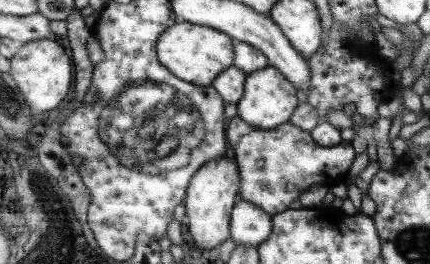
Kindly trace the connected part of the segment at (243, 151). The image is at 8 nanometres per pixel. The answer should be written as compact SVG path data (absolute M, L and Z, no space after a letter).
M236 115L231 118L226 133L230 155L235 159L239 175L241 175L242 199L261 207L265 213L269 213L271 216L289 209L291 202L299 199L299 196L306 192L311 185L328 184L331 187L343 182L356 156L351 142L347 141L344 146L321 147L315 143L309 132L295 127L291 122L265 131L251 128L241 117Z

